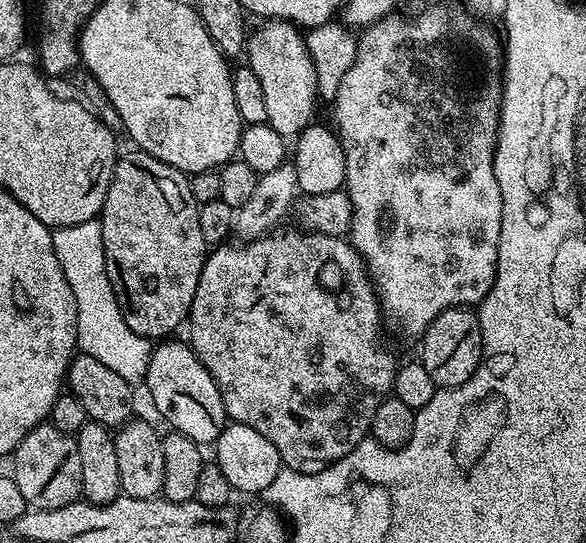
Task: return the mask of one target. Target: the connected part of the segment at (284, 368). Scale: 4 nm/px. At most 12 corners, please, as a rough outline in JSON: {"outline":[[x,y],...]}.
{"outline":[[344,237],[207,254],[187,340],[283,468],[369,436],[398,361]]}

